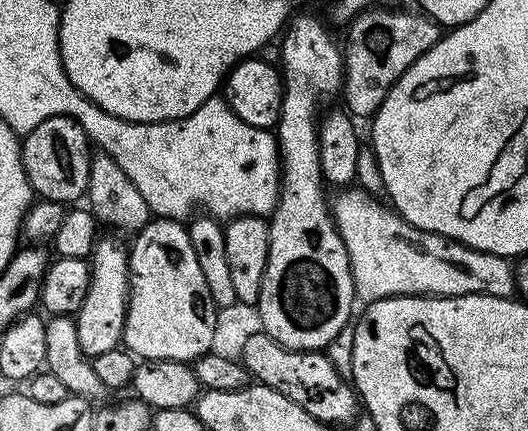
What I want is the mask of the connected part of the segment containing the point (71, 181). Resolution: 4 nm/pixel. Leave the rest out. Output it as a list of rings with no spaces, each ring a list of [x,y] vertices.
[[[72,116],[45,118],[45,122],[21,140],[23,172],[31,184],[32,193],[45,200],[55,200],[59,206],[84,199],[92,155],[93,145],[87,138],[87,131]]]

